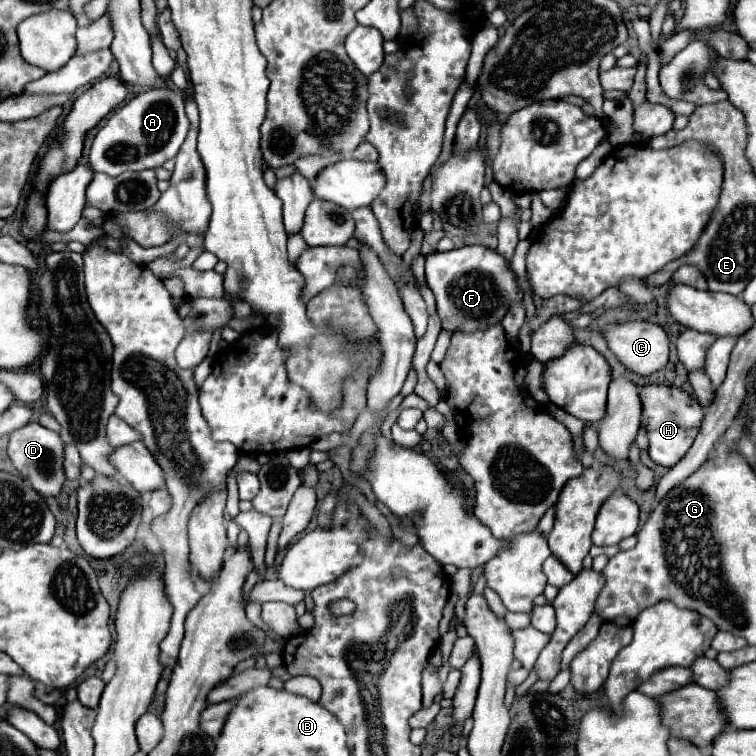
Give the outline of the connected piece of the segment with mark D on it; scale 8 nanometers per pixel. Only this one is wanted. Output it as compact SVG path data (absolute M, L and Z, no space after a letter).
M30 422L28 426L22 426L8 434L8 456L16 470L26 478L32 488L42 496L58 496L60 488L66 480L62 470L62 440L56 432L40 426L38 422Z

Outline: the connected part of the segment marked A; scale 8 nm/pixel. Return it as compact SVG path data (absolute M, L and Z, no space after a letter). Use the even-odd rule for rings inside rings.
M178 88L144 90L136 98L128 100L98 130L90 150L90 164L96 172L110 176L118 176L126 170L138 172L146 168L158 168L166 160L176 158L186 138L188 124L190 122L184 114L184 94Z

